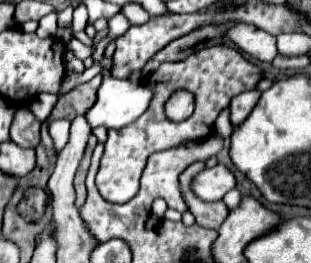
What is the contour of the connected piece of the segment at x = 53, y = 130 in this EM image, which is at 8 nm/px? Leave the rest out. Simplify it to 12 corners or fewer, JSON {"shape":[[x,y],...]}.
{"shape":[[67,120],[49,122],[49,134],[57,154],[69,140]]}

